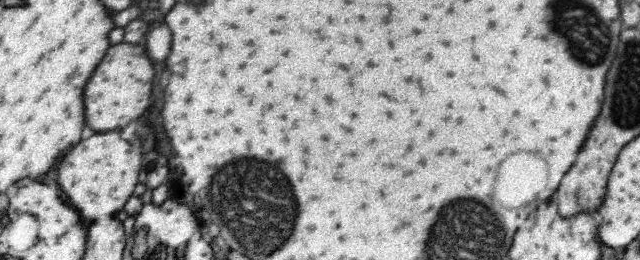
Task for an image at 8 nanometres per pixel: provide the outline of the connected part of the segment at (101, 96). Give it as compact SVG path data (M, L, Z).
M131 43L111 47L105 61L99 63L97 73L93 73L93 79L89 79L89 85L85 87L87 125L91 125L95 131L113 131L141 117L151 105L153 75L153 63L143 47Z

